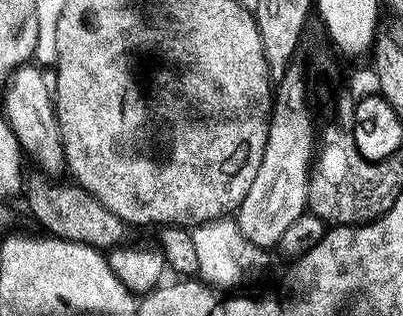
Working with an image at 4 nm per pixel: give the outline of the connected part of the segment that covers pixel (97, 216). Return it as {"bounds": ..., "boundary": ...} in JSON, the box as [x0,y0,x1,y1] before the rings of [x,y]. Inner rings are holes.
{"bounds":[26,175,130,251],"boundary":[[[37,175],[26,185],[26,198],[28,197],[28,209],[32,217],[41,225],[45,234],[58,237],[63,241],[82,243],[86,247],[94,247],[101,251],[111,251],[125,244],[124,236],[130,233],[130,227],[114,211],[102,207],[94,195],[90,195],[80,185],[69,183],[59,189],[55,180],[45,179]],[[48,180],[48,181],[43,181]]]}

